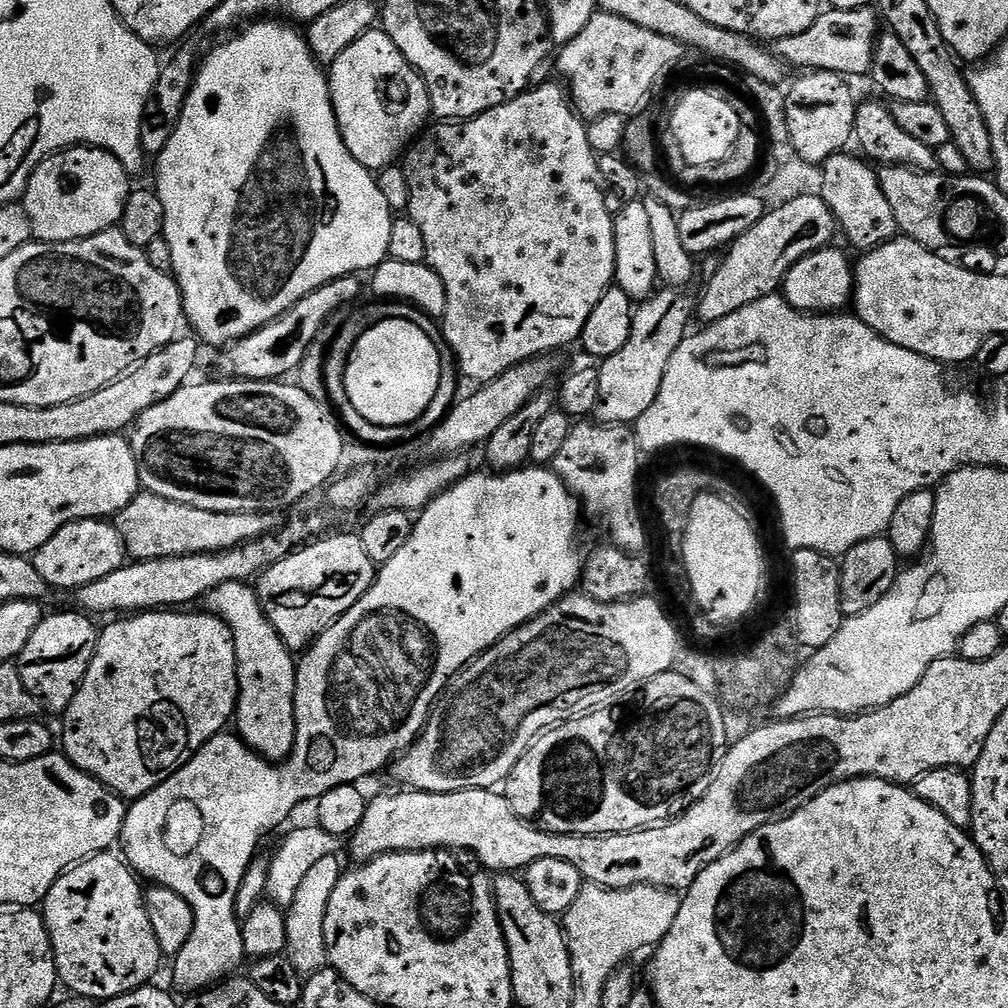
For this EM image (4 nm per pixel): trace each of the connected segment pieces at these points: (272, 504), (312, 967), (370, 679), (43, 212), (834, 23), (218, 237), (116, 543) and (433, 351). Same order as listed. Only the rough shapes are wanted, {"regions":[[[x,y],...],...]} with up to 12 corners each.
{"regions":[[[189,382],[136,419],[147,491],[272,514],[341,471],[298,383]],[[319,859],[285,911],[286,953],[301,978],[329,967],[326,906],[342,875]],[[548,466],[473,471],[299,657],[283,762],[225,730],[131,801],[186,898],[175,991],[246,960],[238,886],[582,580]],[[101,148],[47,156],[22,197],[42,244],[117,227],[130,173]],[[872,8],[824,10],[775,41],[785,65],[867,77],[881,21]],[[305,33],[203,57],[154,160],[187,323],[233,344],[389,259]],[[115,523],[62,526],[31,561],[49,589],[75,590],[125,564]],[[377,319],[355,337],[344,394],[366,422],[402,428],[434,400],[441,345]]]}

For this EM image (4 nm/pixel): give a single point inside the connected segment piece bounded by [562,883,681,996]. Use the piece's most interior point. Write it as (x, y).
(605, 925)

